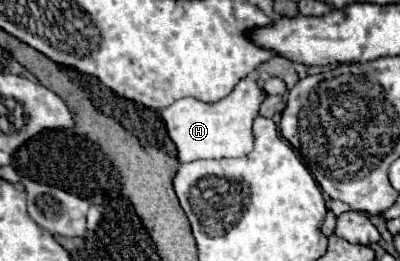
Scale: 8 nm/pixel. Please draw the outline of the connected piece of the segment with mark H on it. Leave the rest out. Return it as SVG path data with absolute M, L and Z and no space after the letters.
M245 77L235 89L217 103L203 103L193 97L185 97L167 107L161 115L169 137L177 145L179 163L195 159L221 159L221 157L243 157L253 151L253 119L259 115L259 107L265 101L265 91L261 85Z

